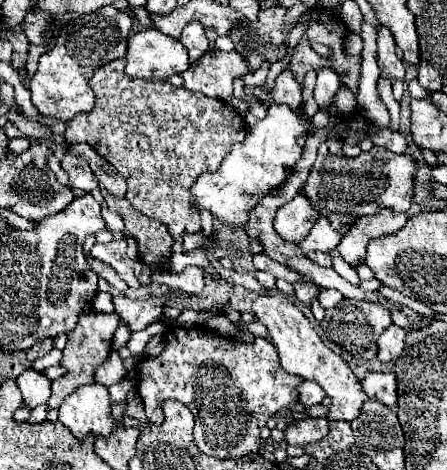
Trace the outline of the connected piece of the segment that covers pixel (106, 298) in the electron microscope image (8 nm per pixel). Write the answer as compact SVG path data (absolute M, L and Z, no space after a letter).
M99 292L93 300L95 312L113 312L113 296L109 292Z

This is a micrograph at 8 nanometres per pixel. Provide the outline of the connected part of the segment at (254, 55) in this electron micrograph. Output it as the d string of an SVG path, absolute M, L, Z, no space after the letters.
M275 6L259 12L259 22L247 22L231 30L231 40L237 44L237 52L249 60L249 66L257 70L263 60L277 62L277 46L283 38L283 22L287 8Z

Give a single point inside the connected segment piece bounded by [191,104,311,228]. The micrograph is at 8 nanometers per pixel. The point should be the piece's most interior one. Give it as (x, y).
(254, 166)

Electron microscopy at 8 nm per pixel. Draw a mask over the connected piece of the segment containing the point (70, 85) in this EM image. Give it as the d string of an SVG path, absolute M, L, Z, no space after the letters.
M105 6L95 14L69 22L67 28L59 32L55 44L41 54L37 74L29 82L31 100L37 110L57 120L71 120L79 112L89 112L95 106L95 94L89 88L89 80L97 68L125 56L133 20L131 14L125 14L115 6Z

